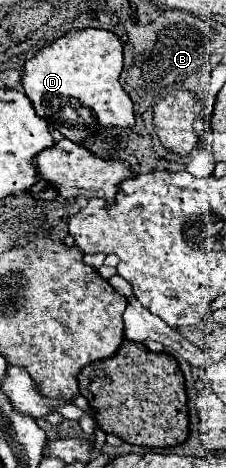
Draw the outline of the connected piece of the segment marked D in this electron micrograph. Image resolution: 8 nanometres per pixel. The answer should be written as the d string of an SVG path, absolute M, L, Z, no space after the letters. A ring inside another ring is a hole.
M77 29L69 31L59 39L53 39L45 47L41 47L31 59L23 65L25 75L21 77L21 85L25 89L25 95L31 99L35 111L49 123L49 127L55 127L63 137L81 143L85 137L91 135L91 127L133 127L133 103L129 95L123 91L119 83L119 75L123 69L123 45L119 37L115 37L111 31L103 29Z

